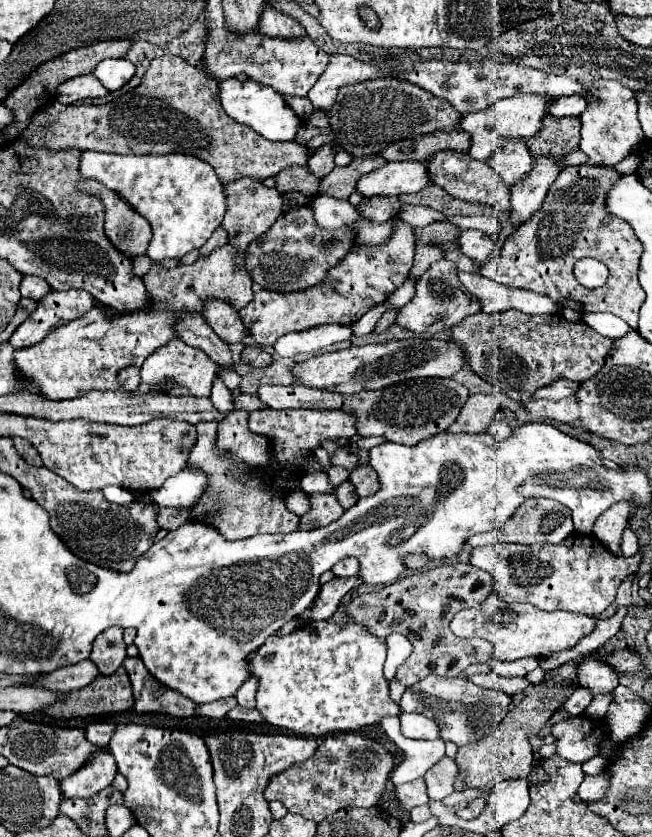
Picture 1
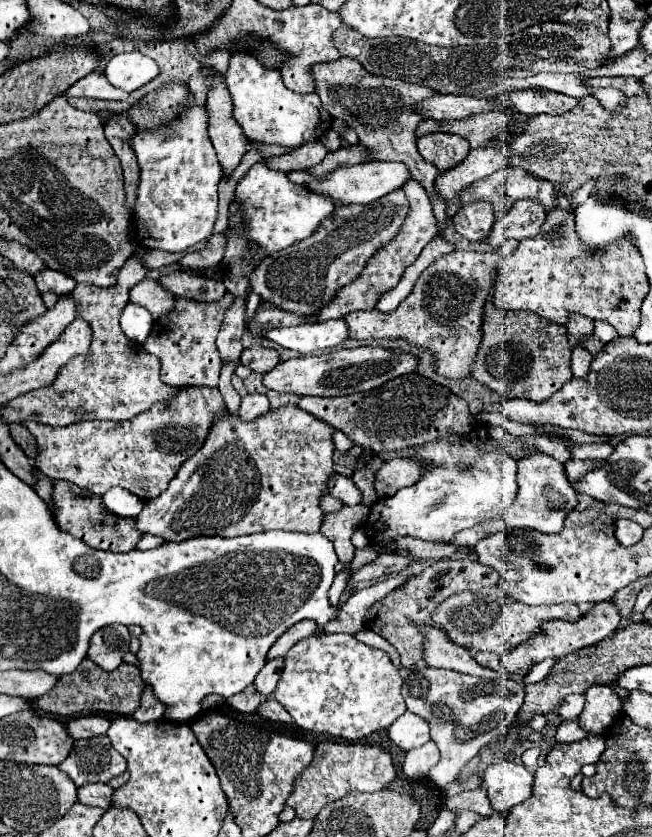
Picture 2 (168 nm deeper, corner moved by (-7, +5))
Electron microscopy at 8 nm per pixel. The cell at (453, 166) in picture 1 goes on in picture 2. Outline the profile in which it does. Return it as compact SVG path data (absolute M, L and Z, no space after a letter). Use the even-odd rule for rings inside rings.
M430 133L416 139L418 153L432 165L438 167L438 171L452 169L454 165L462 163L466 153L470 151L470 145L464 137L452 135L452 133Z

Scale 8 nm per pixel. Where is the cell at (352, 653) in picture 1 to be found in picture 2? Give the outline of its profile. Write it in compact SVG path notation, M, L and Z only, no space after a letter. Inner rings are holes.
M314 633L288 651L274 697L298 727L356 741L378 729L388 729L406 711L400 687L400 671L382 649L358 643L344 633Z

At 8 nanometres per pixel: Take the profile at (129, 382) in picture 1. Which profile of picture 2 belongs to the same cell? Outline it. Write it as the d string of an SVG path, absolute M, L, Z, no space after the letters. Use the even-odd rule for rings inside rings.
M128 259L126 265L120 269L118 273L118 281L112 287L96 287L96 285L88 285L88 283L78 283L76 289L72 291L72 299L76 303L76 317L84 319L90 329L92 329L92 343L90 343L90 353L88 357L76 355L72 357L56 375L56 379L52 381L52 385L34 389L26 395L20 395L12 401L6 403L6 413L2 413L6 417L8 423L14 421L36 421L36 423L44 423L44 425L52 425L52 427L64 427L64 425L72 425L78 421L90 421L90 419L130 419L146 409L150 409L156 401L168 401L176 389L168 387L160 381L160 361L158 357L146 353L146 349L136 343L130 341L120 325L118 325L118 317L122 315L122 305L126 305L128 291L140 283L146 275L146 267L138 261L138 259Z

